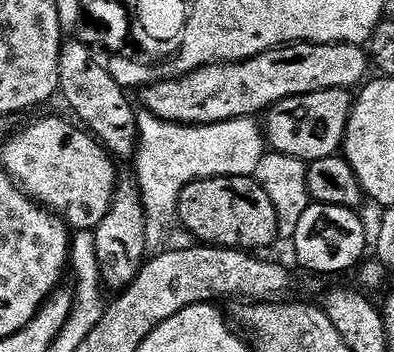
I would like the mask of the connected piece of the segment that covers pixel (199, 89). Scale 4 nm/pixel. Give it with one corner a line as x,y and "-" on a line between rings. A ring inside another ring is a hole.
280,45
247,61
206,65
185,77
149,85
141,93
142,108
157,119
174,125
212,125
266,114
268,109
290,97
330,89
354,90
364,84
367,69
369,53
363,45

